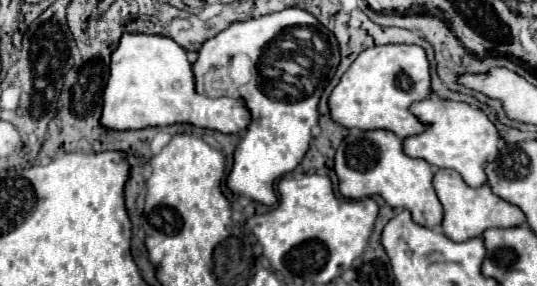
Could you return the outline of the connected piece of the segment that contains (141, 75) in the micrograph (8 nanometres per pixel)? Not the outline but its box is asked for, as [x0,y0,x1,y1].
[101,33,251,133]

